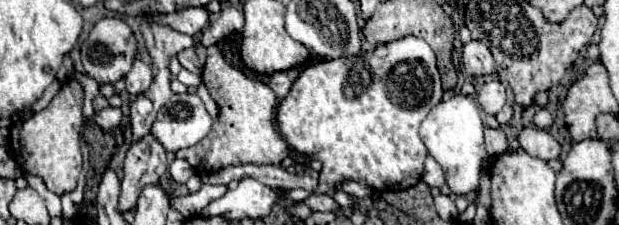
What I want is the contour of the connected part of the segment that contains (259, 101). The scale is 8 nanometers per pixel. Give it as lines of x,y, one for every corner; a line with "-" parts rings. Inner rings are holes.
217,45
207,47
207,63
203,67
203,83
209,95
219,105
219,121
211,127
209,135
195,147
177,151
177,157
185,157
199,173
221,169
227,165
255,163
255,165
279,165
289,155
289,145
275,127
275,91
259,79
251,79
239,69
225,63

